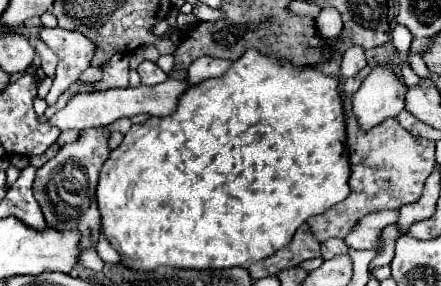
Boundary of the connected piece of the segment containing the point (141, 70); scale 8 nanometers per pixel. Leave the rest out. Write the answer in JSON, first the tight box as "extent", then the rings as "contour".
{"extent":[137,61,167,85],"contour":[[[143,61],[137,67],[137,73],[141,75],[143,85],[157,85],[157,83],[163,83],[167,79],[167,75],[157,67],[157,63],[151,63],[151,61]]]}

